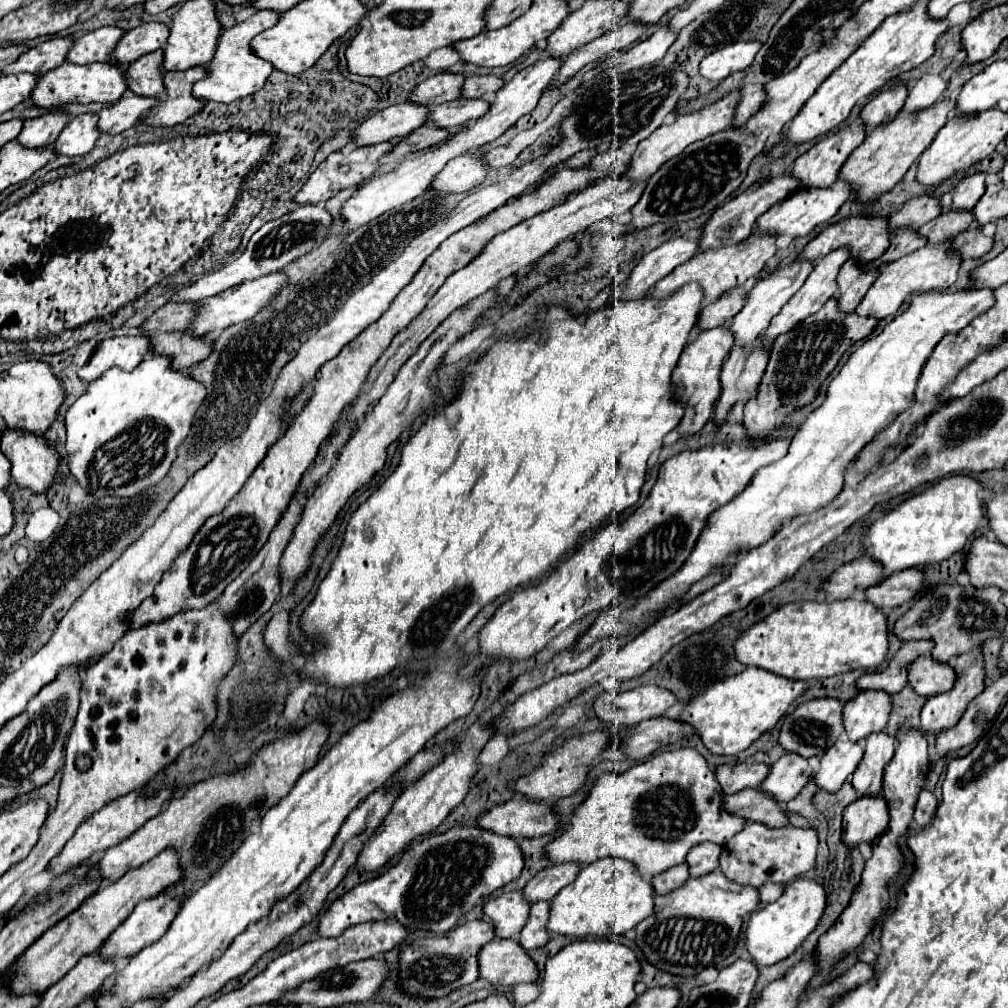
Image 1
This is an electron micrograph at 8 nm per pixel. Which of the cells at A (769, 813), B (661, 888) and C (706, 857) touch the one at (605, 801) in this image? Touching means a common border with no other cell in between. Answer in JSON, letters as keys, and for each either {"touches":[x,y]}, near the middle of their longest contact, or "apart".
{"A":{"touches":[729,812]},"B":{"touches":[667,870]},"C":{"touches":[698,844]}}

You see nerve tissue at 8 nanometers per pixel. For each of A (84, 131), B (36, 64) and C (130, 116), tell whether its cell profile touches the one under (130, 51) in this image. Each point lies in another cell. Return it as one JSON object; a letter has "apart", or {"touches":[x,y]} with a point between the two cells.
{"A":"apart","B":"apart","C":"apart"}

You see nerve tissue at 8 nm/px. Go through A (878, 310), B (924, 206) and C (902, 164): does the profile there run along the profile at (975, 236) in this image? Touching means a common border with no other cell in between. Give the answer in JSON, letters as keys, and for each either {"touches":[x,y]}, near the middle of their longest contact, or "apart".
{"A":{"touches":[957,251]},"B":"apart","C":"apart"}

